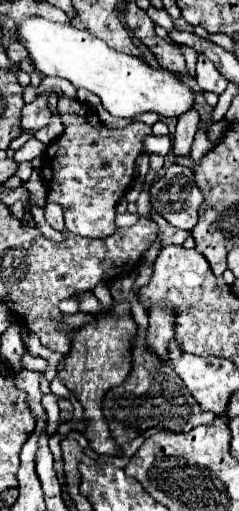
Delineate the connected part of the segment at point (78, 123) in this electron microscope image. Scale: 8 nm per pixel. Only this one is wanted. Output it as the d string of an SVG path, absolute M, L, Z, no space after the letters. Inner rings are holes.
M65 96L59 98L57 112L65 130L43 152L41 176L49 188L47 200L65 208L65 228L73 234L107 238L117 228L116 206L135 180L135 160L143 152L143 140L151 134L151 126L131 122L125 128L111 130L103 126L93 108L85 108Z

